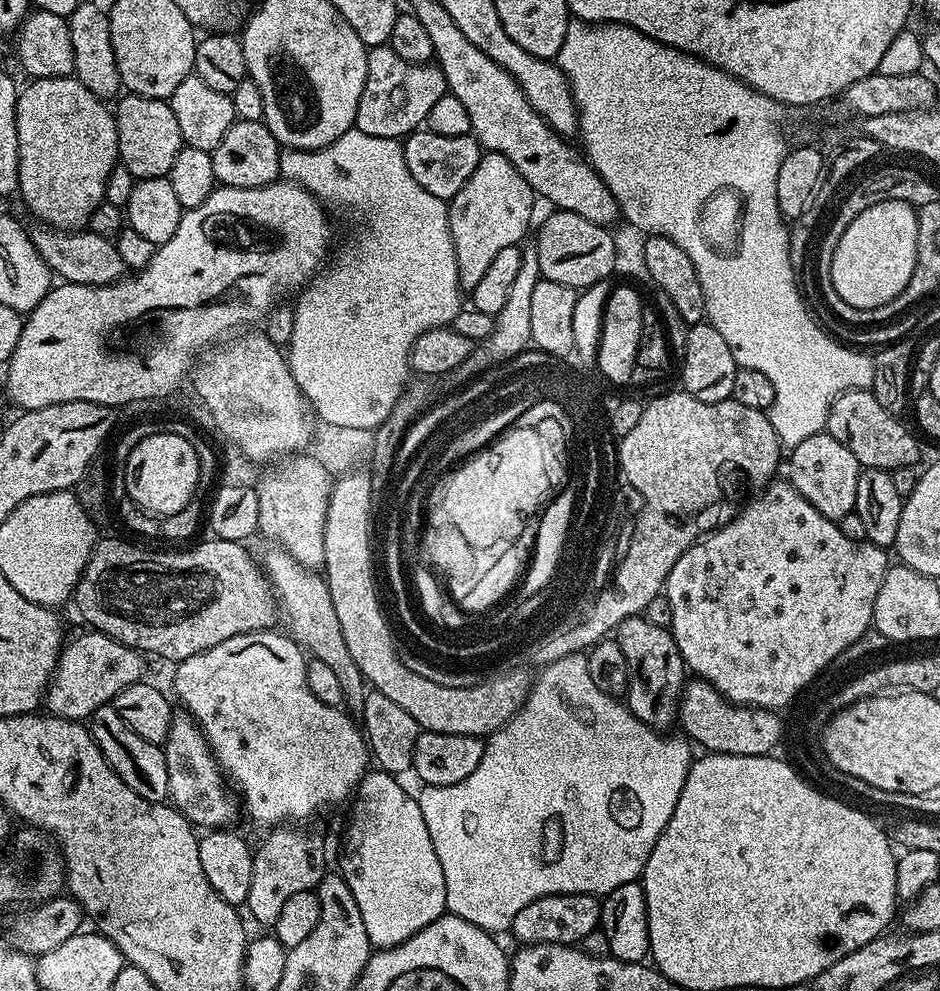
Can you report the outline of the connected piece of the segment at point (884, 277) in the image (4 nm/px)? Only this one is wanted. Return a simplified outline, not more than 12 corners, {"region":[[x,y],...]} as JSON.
{"region":[[878,202],[832,260],[842,302],[886,306],[910,282],[918,212]]}

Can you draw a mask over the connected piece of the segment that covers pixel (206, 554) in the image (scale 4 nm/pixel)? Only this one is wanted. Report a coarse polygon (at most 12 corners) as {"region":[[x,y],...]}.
{"region":[[101,539],[85,625],[179,662],[273,627],[238,540],[185,552]]}

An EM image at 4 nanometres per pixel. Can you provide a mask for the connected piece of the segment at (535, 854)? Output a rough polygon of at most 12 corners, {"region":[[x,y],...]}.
{"region":[[555,660],[423,789],[447,911],[637,883],[693,745]]}

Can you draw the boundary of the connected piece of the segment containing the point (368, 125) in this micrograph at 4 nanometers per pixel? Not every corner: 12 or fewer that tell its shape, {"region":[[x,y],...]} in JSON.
{"region":[[369,47],[354,126],[394,140],[427,121],[448,83],[435,63]]}

